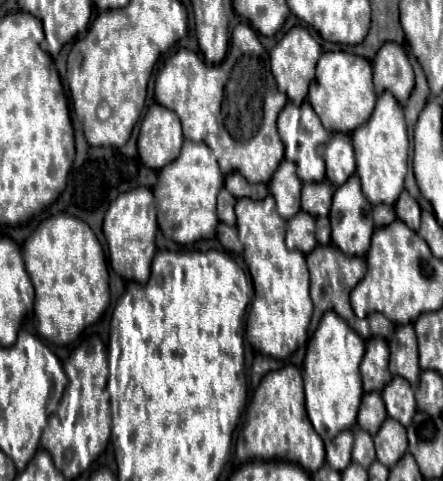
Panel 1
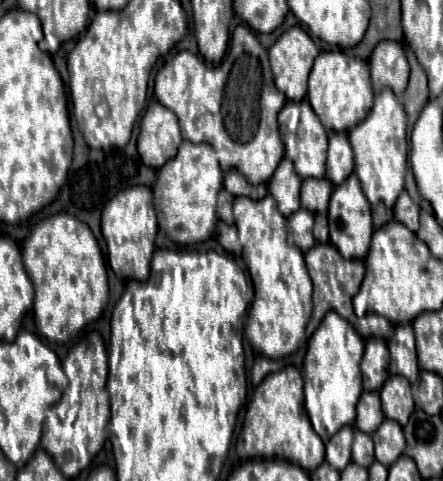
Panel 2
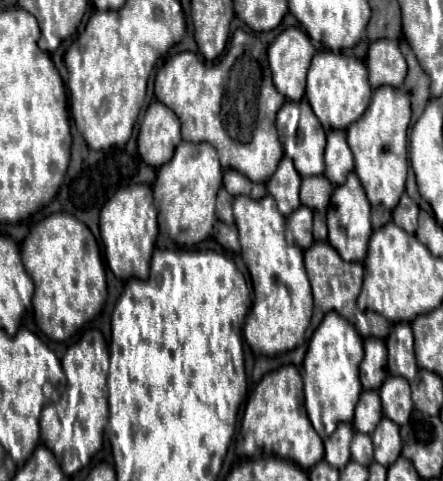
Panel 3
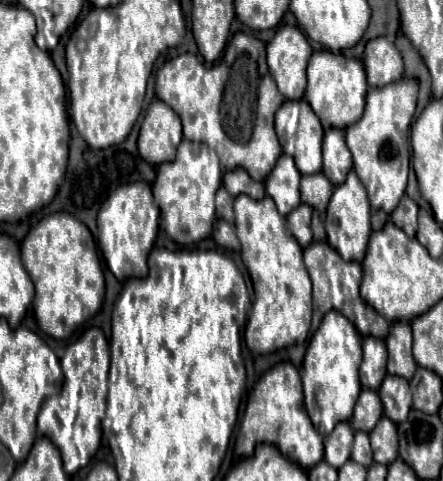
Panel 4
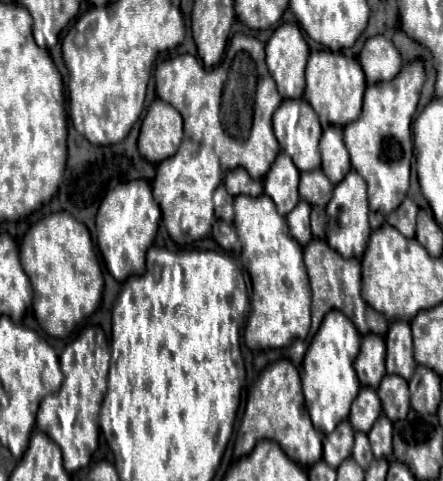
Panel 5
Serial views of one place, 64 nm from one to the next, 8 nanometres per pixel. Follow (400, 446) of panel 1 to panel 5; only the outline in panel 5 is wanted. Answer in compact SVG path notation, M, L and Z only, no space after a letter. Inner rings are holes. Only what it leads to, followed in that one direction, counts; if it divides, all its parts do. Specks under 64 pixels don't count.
M382 414L380 420L376 420L376 424L372 426L372 430L368 432L370 438L370 446L376 458L384 456L386 460L392 460L392 422Z

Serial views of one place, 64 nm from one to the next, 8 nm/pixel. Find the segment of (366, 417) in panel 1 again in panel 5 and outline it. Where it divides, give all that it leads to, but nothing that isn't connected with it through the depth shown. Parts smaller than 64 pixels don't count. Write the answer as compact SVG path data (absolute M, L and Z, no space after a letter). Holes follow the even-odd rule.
M362 388L352 404L348 420L354 430L368 432L380 414L382 414L382 406L380 406L380 398L376 396L376 390Z

